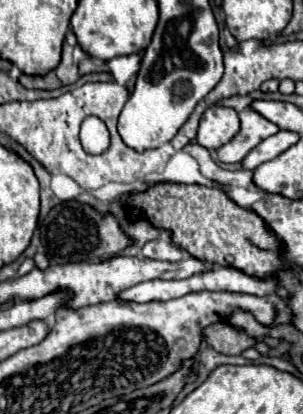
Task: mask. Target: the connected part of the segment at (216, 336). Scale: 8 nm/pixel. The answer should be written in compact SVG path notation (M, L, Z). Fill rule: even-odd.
M216 321L204 327L202 337L212 345L212 349L224 355L240 355L244 349L252 347L256 341L254 337L248 337L244 331L232 327L226 321Z

